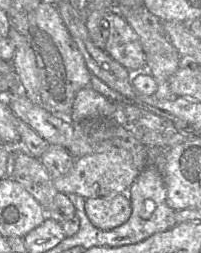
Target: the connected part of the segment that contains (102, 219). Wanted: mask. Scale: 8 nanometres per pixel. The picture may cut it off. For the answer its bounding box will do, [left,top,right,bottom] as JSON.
[84,193,132,230]

